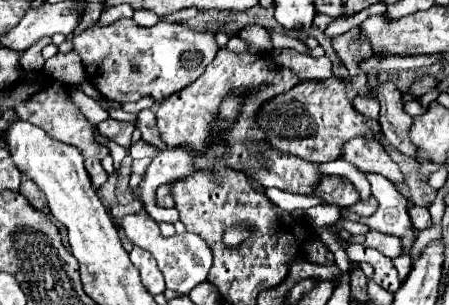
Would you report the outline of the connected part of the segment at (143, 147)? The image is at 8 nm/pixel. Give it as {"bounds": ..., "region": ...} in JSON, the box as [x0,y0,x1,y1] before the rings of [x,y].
{"bounds":[129,140,159,158],"region":[[[139,140],[139,142],[131,144],[129,154],[131,154],[133,158],[145,158],[145,156],[155,158],[155,156],[159,154],[159,148],[155,148],[153,144],[149,144],[149,142],[145,142],[145,140]]]}

